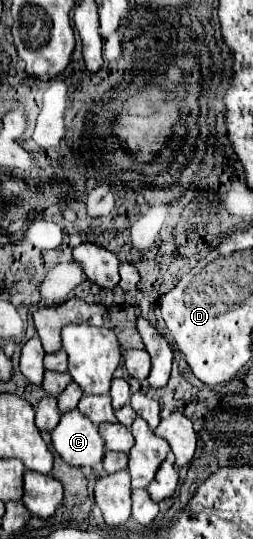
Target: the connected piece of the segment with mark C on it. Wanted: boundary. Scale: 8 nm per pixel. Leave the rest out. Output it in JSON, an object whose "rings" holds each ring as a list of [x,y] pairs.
{"rings":[[[77,409],[63,413],[57,429],[51,431],[53,447],[73,467],[95,467],[103,461],[105,443],[87,417]]]}

